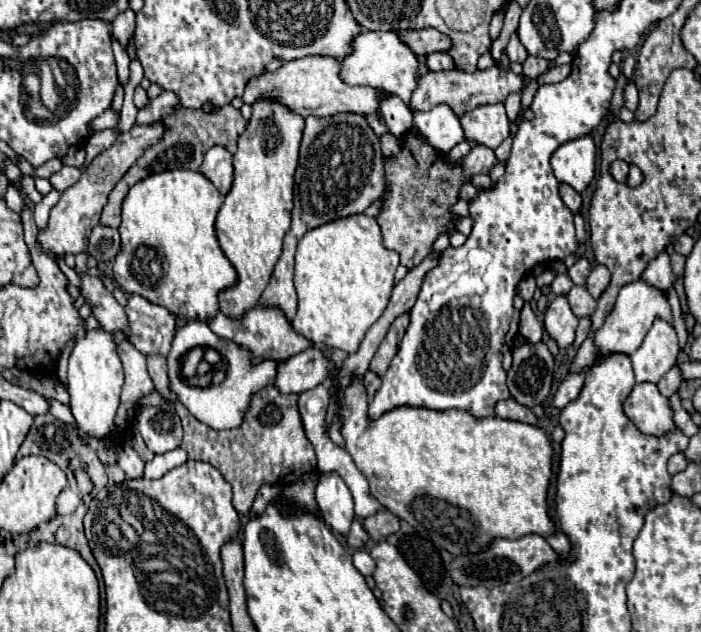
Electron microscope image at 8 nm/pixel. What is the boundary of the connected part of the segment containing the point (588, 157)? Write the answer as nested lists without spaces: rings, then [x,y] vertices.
[[[590,136],[564,142],[550,158],[550,166],[558,182],[570,184],[576,192],[583,192],[594,178],[596,146]]]

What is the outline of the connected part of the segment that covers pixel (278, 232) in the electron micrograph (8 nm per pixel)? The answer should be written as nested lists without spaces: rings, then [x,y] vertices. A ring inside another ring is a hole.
[[[260,100],[252,106],[252,118],[238,138],[238,150],[234,154],[234,184],[226,194],[216,216],[216,238],[224,256],[236,270],[236,284],[218,294],[220,312],[228,318],[240,318],[246,310],[254,308],[272,276],[274,264],[282,254],[282,238],[290,230],[290,212],[294,206],[294,172],[298,166],[298,150],[304,130],[304,118],[276,100]]]

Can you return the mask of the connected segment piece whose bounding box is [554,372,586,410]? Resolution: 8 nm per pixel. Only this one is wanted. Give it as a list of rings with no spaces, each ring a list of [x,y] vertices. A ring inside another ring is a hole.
[[[582,372],[582,374],[568,374],[568,378],[560,384],[560,388],[558,388],[556,396],[554,396],[554,406],[556,408],[562,410],[568,402],[572,402],[580,394],[582,384],[584,384],[584,376],[586,376],[586,372]]]

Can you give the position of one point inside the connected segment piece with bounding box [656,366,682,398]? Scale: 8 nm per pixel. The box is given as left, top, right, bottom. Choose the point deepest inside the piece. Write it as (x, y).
(669, 384)

